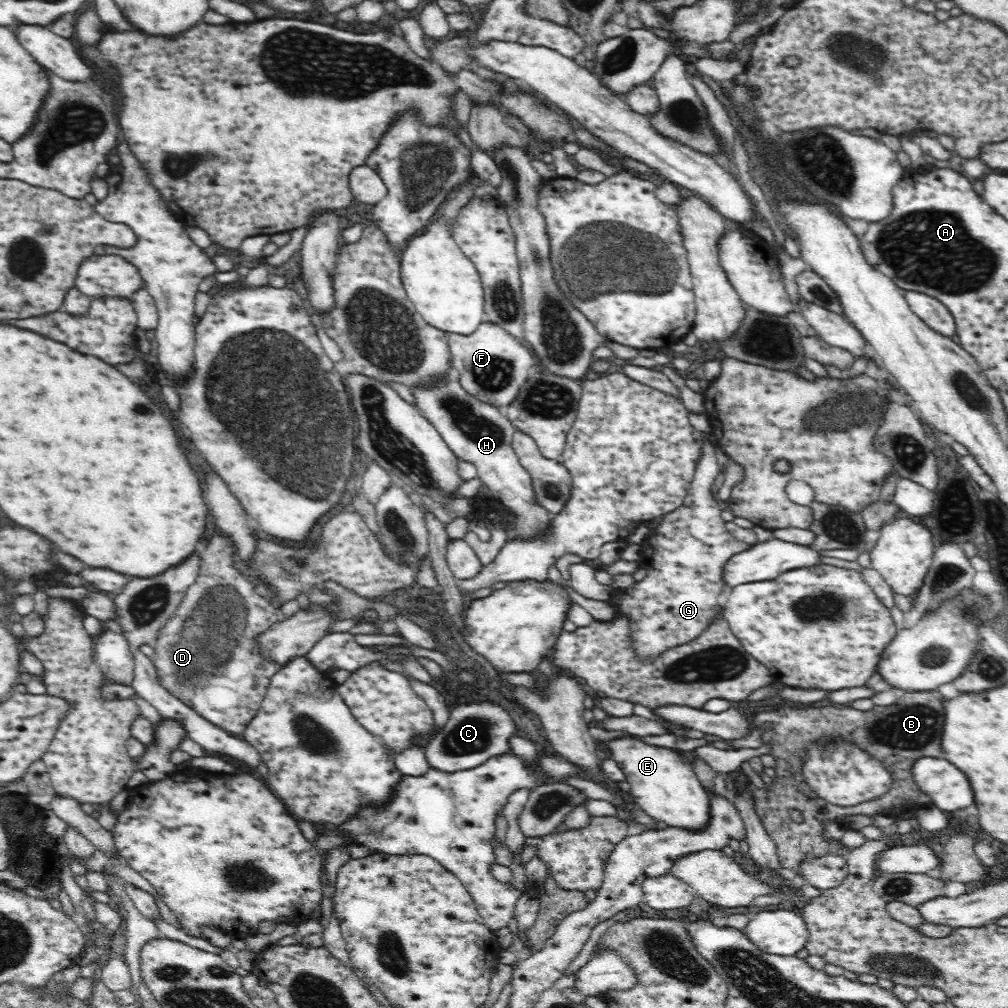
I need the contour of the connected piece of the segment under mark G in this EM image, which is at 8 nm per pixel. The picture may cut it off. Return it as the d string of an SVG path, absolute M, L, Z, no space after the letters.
M705 438L694 478L688 489L688 494L684 497L684 502L680 508L676 508L660 518L657 526L653 529L654 534L642 543L639 566L647 570L646 578L634 586L617 590L610 600L611 605L618 608L620 616L628 616L634 622L632 624L632 628L634 628L632 638L634 638L634 646L638 648L638 654L642 658L652 658L658 652L679 647L680 644L686 644L706 631L708 624L712 621L712 616L715 616L716 608L719 607L718 595L726 588L724 566L732 556L748 550L750 547L728 532L725 521L721 517L723 503L711 489L718 473L722 471L716 457L717 447L718 444L713 444L709 438Z

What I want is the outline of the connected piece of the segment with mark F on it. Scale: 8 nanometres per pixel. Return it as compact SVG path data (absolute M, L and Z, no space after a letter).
M485 320L472 335L448 335L451 367L460 374L460 384L469 395L492 406L504 406L518 396L518 390L526 382L528 370L534 366L534 356L524 348L524 344L516 344L510 333Z

